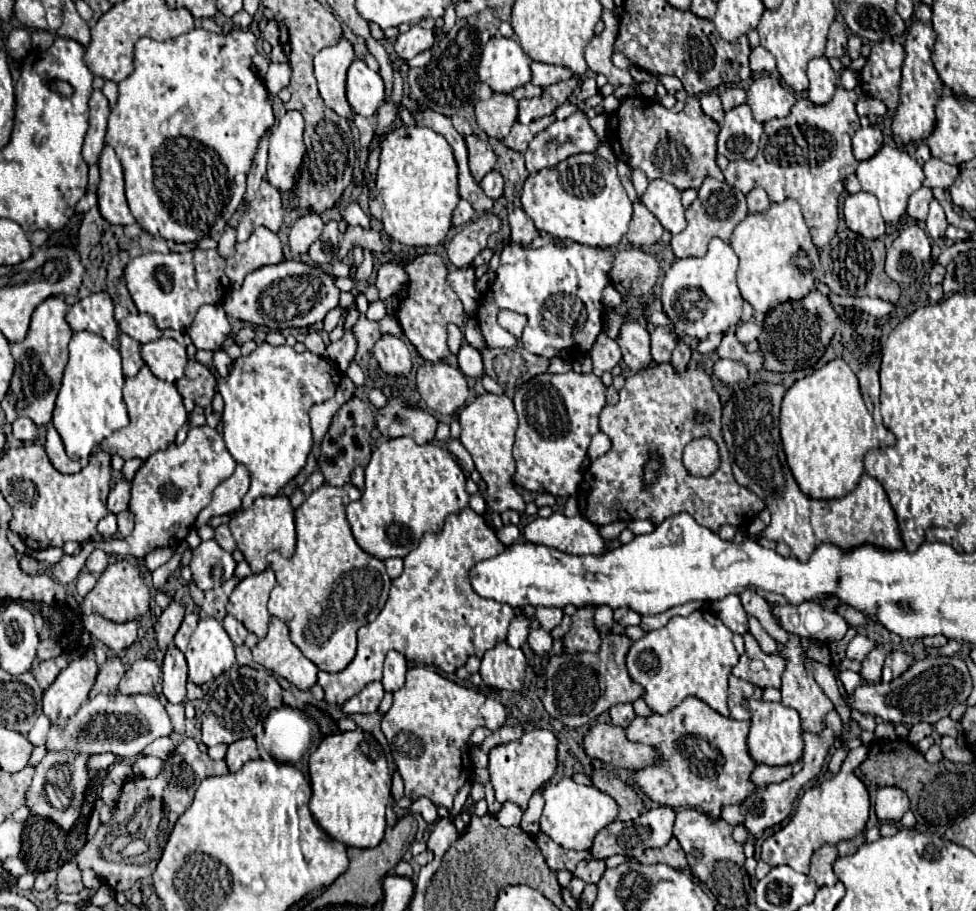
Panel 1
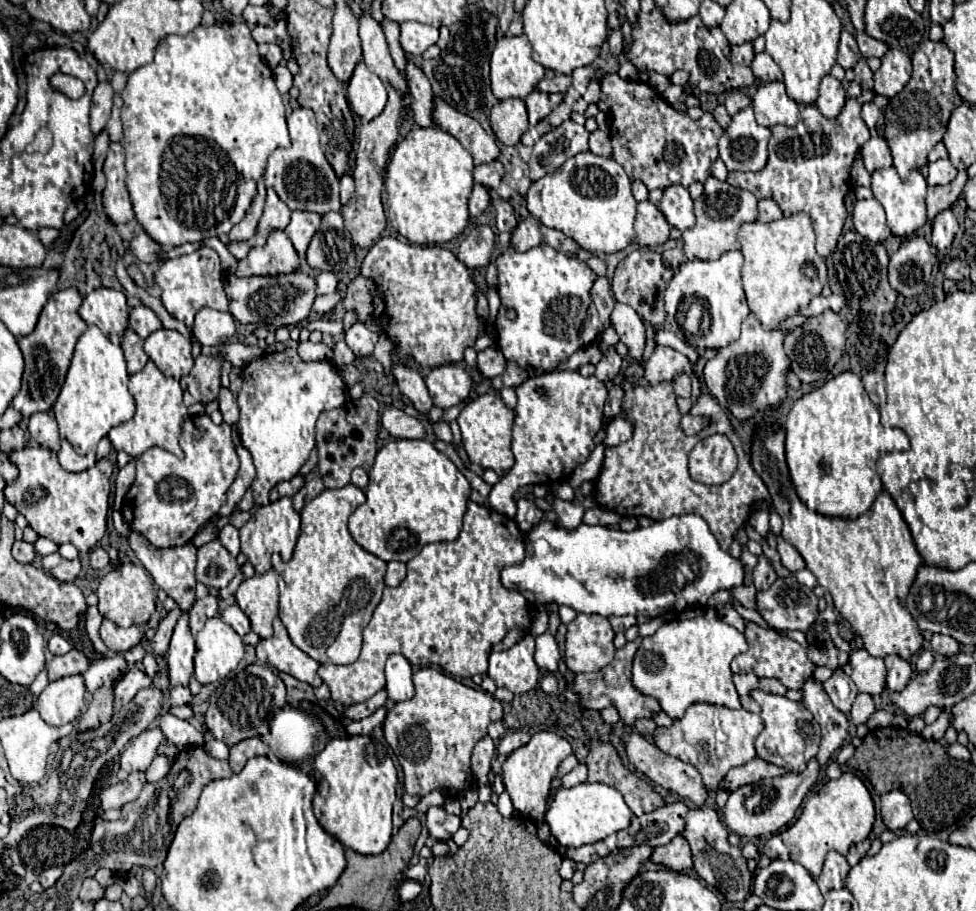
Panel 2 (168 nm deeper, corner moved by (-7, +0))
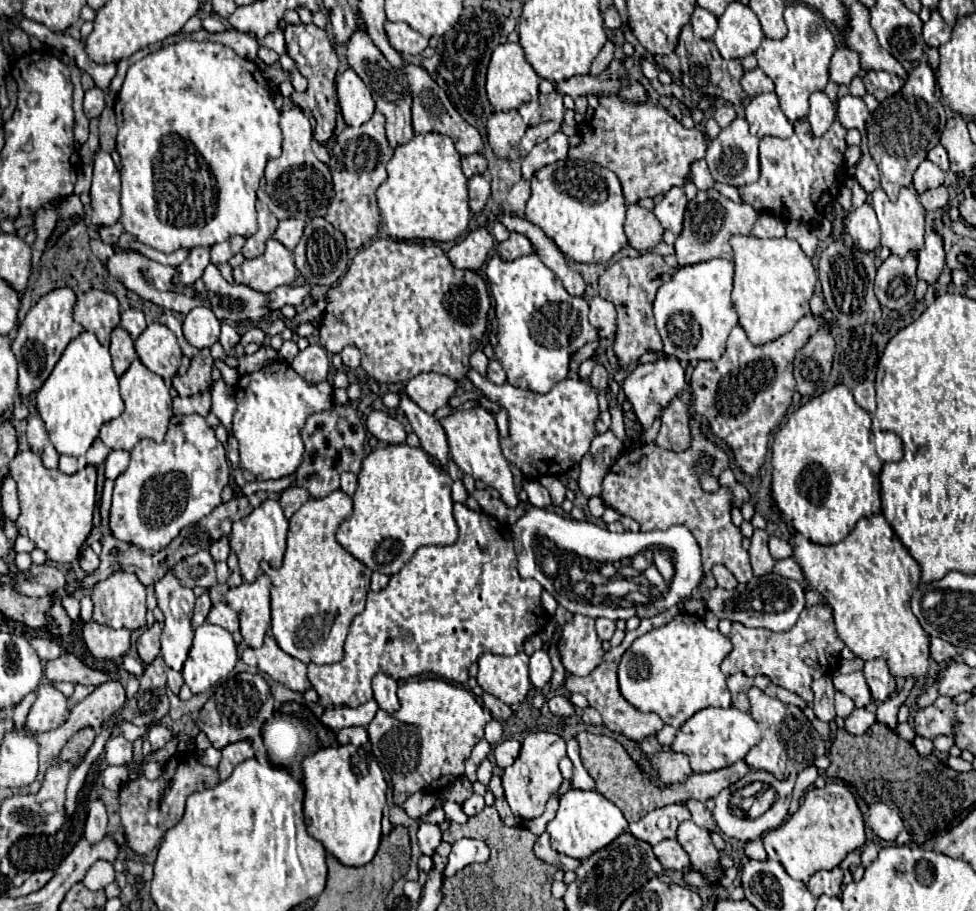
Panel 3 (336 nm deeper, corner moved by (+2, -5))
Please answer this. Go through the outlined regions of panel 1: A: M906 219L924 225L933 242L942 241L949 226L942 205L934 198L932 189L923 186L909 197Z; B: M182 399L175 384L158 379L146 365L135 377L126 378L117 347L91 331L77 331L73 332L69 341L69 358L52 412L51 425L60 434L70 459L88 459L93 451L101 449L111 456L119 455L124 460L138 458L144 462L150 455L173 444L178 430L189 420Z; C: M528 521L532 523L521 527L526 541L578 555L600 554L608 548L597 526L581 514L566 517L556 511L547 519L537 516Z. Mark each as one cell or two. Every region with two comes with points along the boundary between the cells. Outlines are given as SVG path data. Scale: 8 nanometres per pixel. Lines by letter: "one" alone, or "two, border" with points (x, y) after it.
A: two, border (934, 199), (928, 204), (924, 224)
B: two, border (126, 378), (122, 385), (122, 397), (128, 423), (107, 436), (98, 448)
C: one

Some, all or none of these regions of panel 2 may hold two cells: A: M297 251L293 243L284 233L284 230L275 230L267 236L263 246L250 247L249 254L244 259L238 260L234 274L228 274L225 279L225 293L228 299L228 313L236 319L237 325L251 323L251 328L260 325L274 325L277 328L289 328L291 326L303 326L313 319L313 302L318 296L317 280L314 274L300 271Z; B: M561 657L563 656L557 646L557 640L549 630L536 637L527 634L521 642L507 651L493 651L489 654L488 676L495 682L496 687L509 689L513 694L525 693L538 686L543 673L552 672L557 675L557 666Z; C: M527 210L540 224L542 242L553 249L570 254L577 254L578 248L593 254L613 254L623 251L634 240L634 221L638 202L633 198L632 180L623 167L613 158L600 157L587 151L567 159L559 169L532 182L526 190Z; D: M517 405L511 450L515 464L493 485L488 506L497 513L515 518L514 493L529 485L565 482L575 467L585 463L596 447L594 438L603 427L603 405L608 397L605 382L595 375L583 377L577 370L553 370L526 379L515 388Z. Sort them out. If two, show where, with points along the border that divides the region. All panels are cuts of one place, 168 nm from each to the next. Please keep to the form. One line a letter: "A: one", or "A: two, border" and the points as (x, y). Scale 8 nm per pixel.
A: two, border (297, 269), (279, 274), (244, 277), (234, 274)
B: two, border (534, 637), (534, 662), (543, 672)
C: two, border (540, 224), (557, 228), (572, 238), (579, 246)
D: one

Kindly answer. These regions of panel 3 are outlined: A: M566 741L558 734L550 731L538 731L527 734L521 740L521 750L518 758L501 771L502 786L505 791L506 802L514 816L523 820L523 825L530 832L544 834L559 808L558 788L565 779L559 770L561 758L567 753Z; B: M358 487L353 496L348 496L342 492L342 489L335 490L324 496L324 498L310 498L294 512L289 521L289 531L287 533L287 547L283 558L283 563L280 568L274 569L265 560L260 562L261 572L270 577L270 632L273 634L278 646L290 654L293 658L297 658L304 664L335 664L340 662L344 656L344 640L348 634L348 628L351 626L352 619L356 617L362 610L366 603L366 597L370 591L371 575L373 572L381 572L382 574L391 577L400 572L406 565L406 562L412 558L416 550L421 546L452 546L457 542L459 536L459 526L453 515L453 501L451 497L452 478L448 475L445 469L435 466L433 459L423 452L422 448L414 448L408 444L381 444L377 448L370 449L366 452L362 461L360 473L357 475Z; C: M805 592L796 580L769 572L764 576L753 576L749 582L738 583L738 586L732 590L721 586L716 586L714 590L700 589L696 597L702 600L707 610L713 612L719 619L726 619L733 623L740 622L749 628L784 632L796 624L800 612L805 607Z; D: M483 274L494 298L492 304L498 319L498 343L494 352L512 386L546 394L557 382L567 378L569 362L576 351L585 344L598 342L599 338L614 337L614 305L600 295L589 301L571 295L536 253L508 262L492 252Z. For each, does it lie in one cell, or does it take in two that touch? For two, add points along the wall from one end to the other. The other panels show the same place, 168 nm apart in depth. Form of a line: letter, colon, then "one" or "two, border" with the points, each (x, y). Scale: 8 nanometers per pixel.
A: two, border (556, 795), (552, 795), (547, 800), (544, 810), (539, 815), (523, 821)
B: two, border (351, 497), (352, 512), (337, 528), (334, 536), (347, 551), (373, 571)
C: one
D: two, border (588, 301), (587, 318), (599, 337)

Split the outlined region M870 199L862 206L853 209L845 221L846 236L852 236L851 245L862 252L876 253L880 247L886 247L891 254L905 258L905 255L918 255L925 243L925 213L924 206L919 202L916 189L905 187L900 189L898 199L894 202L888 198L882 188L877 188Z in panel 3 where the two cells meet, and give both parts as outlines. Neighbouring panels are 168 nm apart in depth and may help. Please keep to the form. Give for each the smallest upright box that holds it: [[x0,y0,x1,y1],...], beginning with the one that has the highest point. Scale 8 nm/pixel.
[[869,186,927,258],[845,200,881,253]]

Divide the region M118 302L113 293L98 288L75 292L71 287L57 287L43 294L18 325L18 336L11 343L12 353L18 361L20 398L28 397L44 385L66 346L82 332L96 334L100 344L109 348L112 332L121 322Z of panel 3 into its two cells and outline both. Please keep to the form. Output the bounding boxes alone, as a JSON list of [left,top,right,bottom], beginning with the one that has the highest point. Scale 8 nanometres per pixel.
[[11,287,84,398],[73,288,121,348]]

